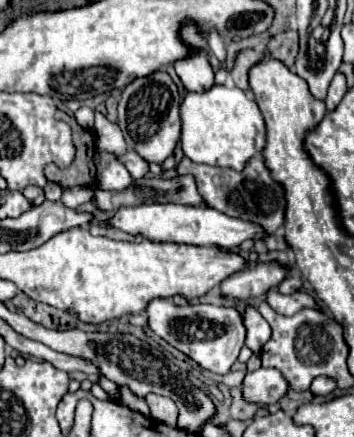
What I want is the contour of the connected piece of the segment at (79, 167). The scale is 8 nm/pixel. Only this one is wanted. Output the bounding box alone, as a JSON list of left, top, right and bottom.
[44,110,96,188]

